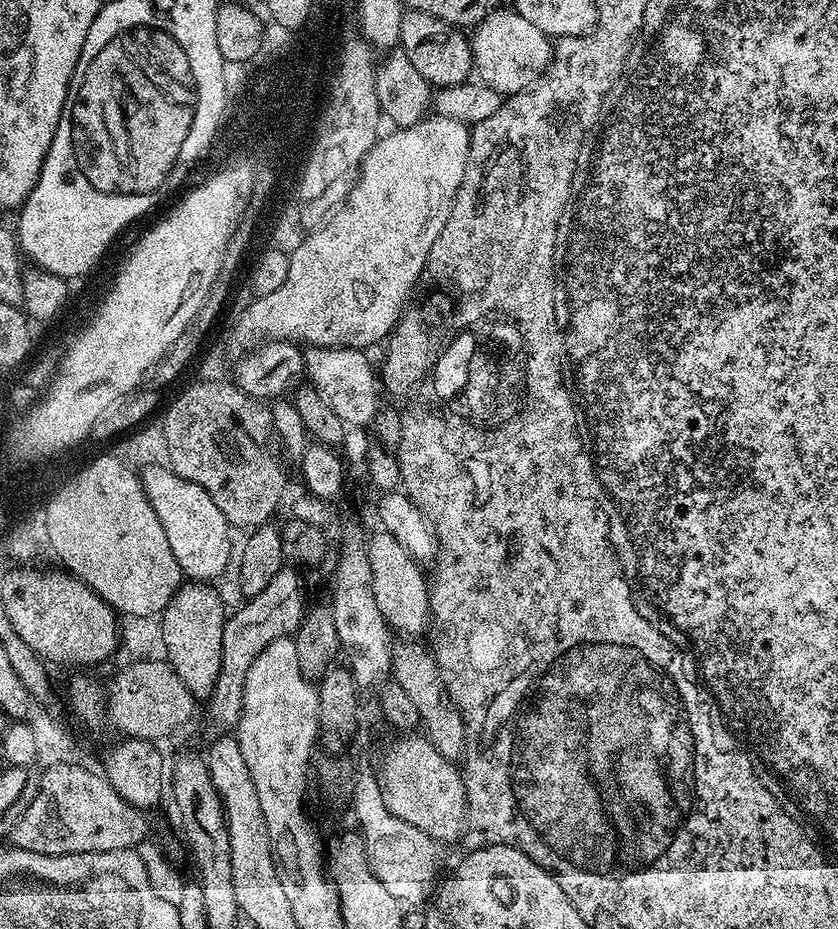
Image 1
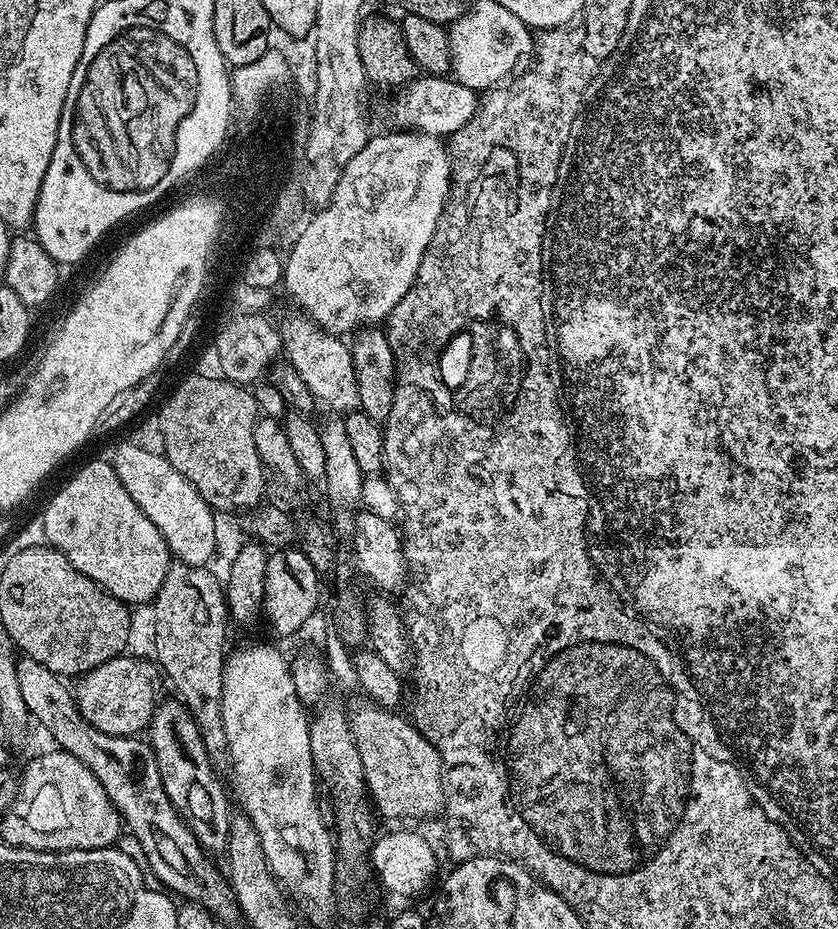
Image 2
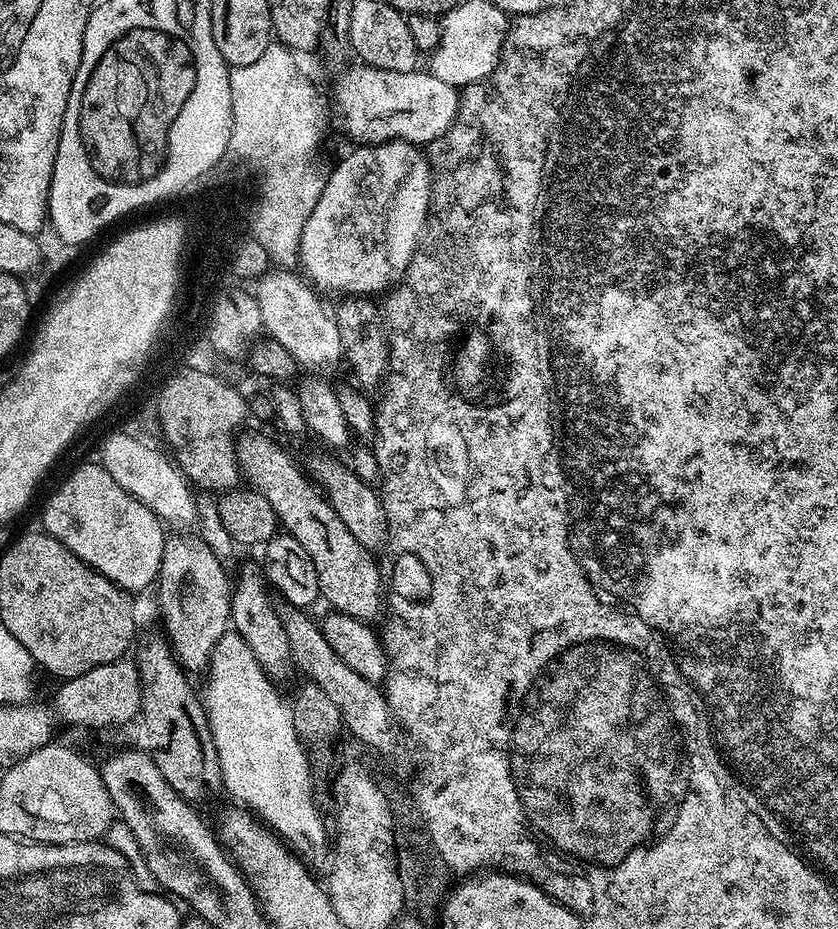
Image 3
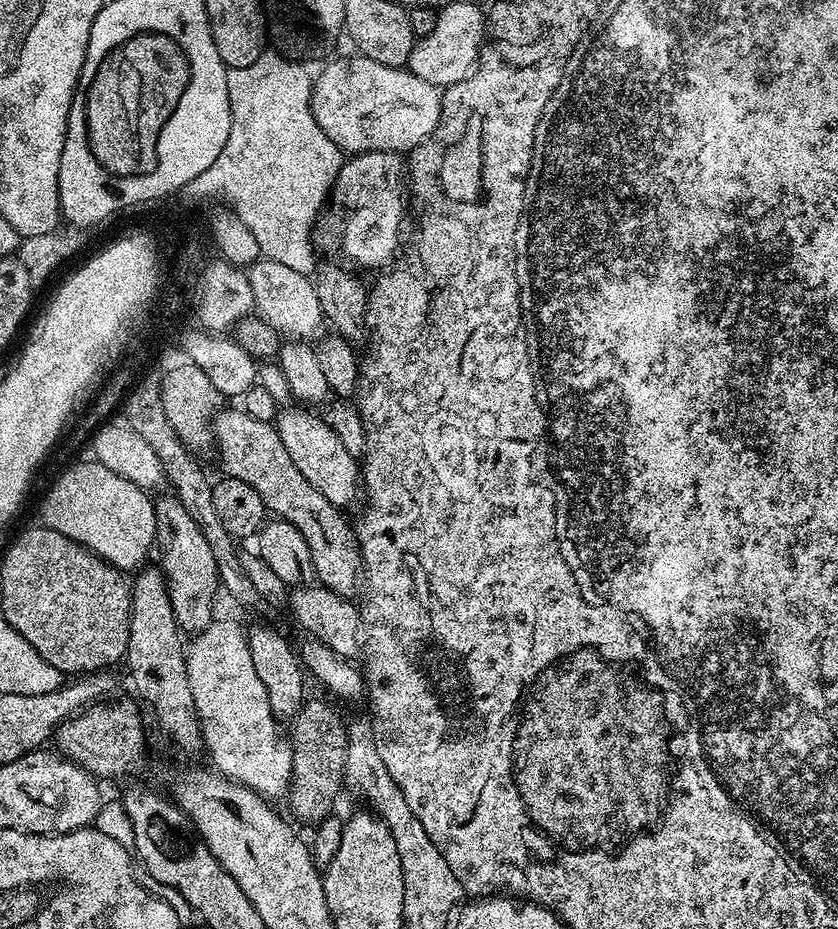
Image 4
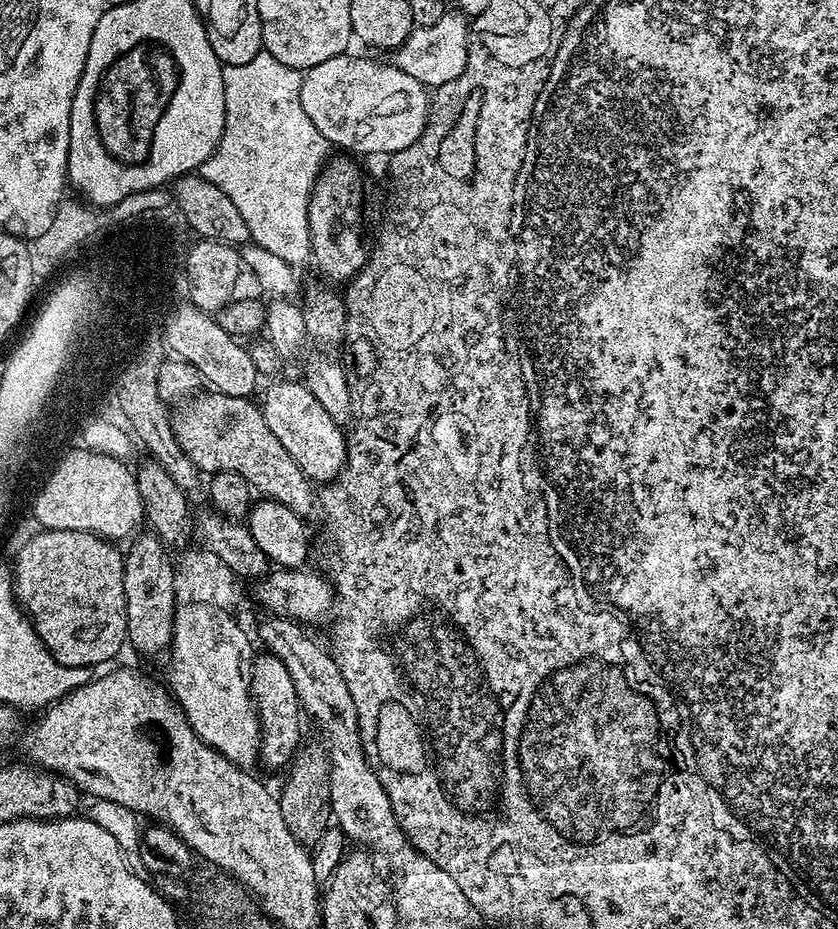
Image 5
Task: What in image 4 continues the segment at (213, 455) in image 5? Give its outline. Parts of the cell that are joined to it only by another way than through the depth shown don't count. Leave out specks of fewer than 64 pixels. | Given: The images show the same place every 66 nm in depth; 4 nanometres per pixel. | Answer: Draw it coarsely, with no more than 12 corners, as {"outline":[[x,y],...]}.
{"outline":[[231,406],[210,427],[223,471],[254,486],[310,546],[323,587],[351,597],[360,544],[269,421]]}

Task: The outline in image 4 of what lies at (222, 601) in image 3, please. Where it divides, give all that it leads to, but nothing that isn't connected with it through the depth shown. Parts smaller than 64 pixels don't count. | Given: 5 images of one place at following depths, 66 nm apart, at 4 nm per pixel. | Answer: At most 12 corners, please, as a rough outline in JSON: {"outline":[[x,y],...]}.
{"outline":[[175,495],[155,501],[158,567],[181,633],[212,623],[210,542]]}

